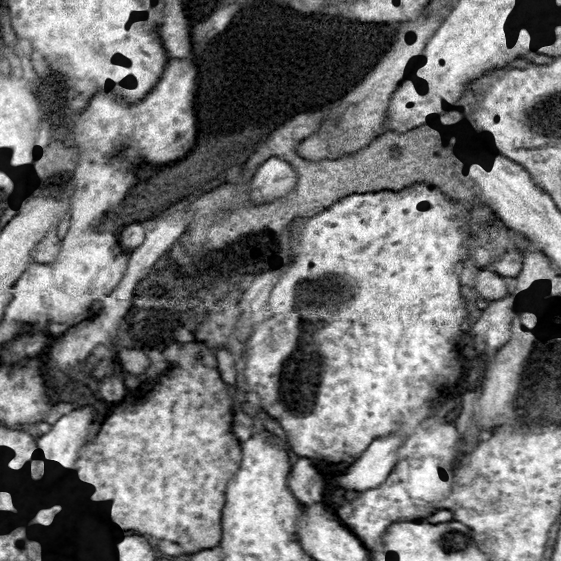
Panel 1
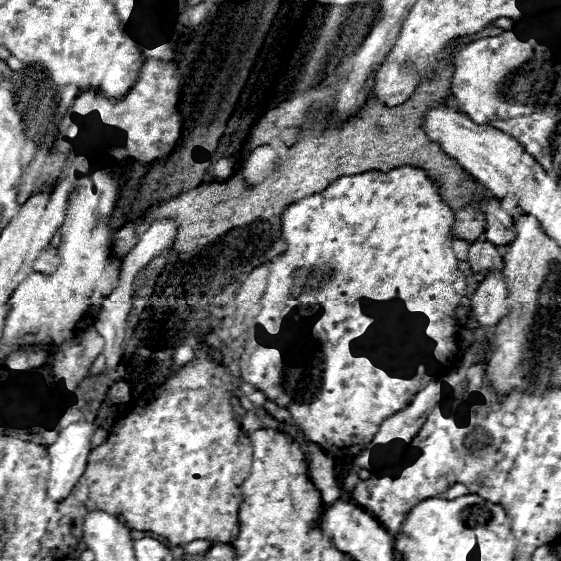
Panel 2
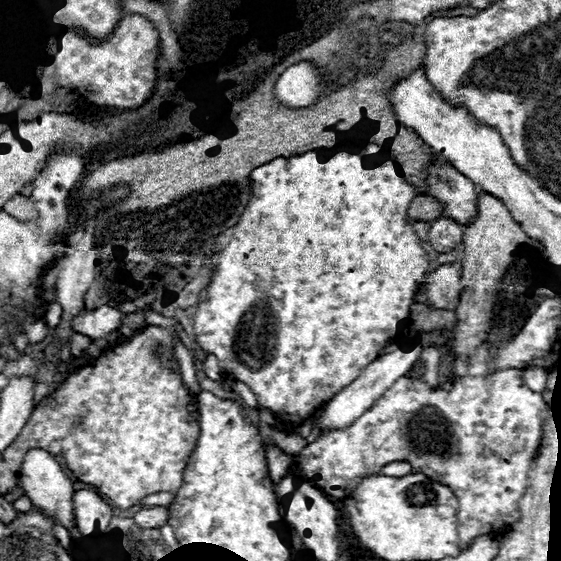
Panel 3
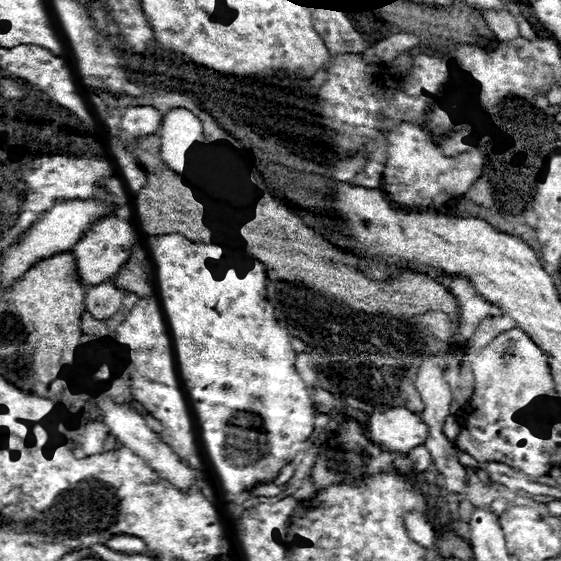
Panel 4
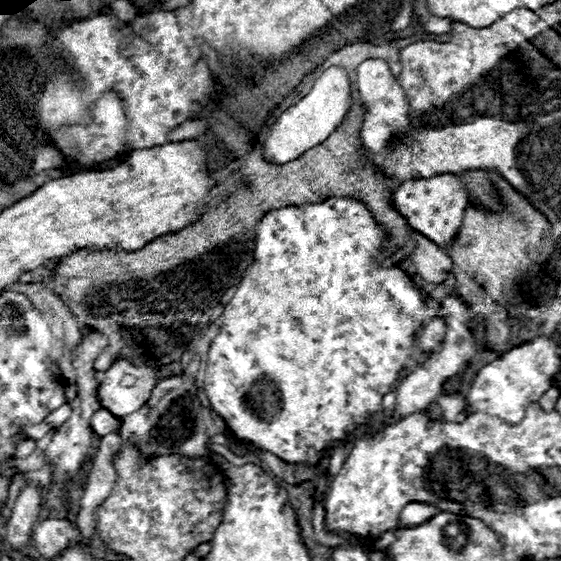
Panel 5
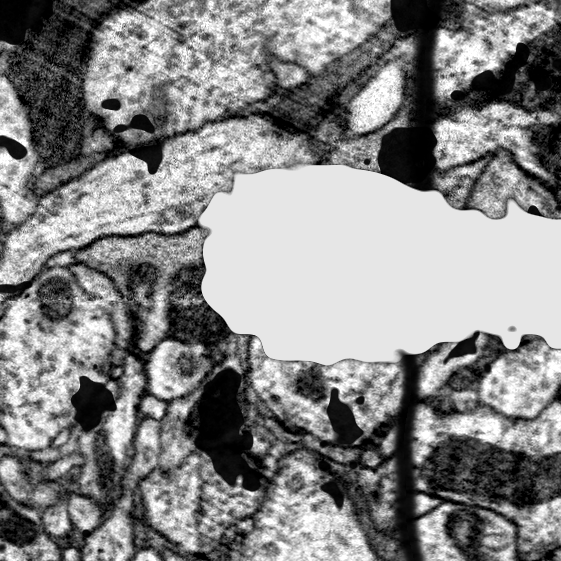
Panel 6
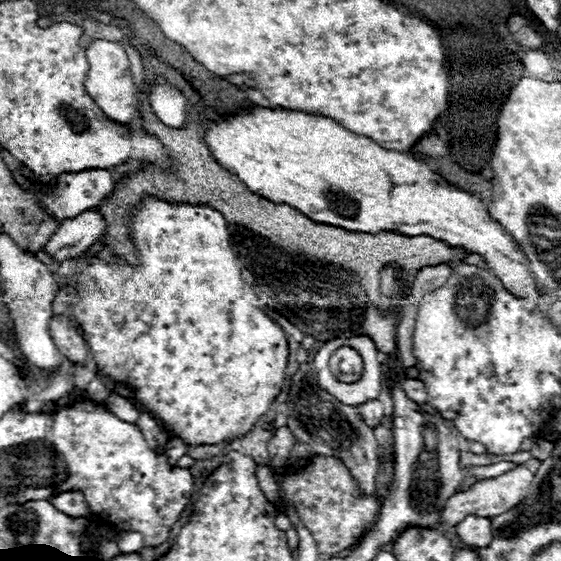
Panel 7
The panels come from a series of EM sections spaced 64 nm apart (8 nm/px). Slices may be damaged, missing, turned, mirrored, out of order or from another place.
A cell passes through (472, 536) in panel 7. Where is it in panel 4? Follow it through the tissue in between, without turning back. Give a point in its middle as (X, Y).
(489, 548)

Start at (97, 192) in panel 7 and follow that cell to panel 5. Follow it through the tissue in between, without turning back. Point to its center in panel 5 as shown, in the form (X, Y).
(435, 208)

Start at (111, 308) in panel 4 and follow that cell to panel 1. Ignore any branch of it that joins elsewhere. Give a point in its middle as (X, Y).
(491, 287)

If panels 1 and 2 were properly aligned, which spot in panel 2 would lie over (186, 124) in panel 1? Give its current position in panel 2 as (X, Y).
(170, 121)

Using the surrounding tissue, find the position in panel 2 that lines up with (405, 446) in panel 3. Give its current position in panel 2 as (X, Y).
(458, 469)

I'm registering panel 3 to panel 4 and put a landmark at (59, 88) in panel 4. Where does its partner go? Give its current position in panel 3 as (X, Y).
(507, 27)

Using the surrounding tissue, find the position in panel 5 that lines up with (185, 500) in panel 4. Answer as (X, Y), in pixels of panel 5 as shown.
(367, 468)

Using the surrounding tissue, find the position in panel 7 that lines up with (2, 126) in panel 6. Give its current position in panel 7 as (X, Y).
(525, 127)

